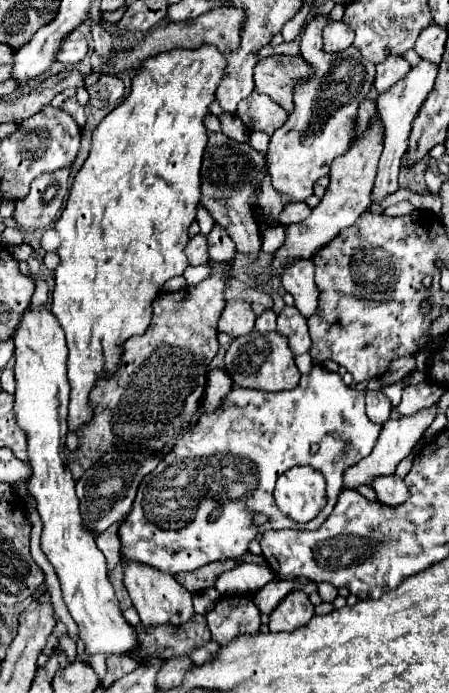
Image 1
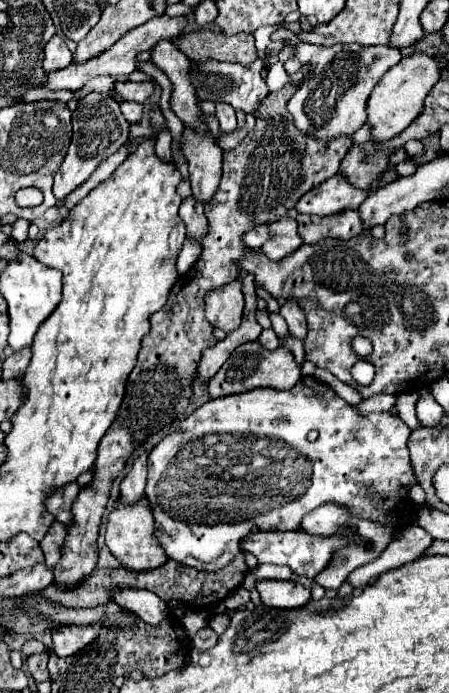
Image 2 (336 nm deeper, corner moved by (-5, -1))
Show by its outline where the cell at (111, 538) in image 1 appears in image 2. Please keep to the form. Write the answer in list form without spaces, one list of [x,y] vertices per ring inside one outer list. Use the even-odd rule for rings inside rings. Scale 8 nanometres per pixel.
[[[143,452],[143,454],[139,454],[139,458],[133,460],[129,472],[125,474],[125,478],[121,482],[121,500],[135,502],[137,498],[143,496],[145,480],[147,480],[147,456],[149,456],[149,452]]]

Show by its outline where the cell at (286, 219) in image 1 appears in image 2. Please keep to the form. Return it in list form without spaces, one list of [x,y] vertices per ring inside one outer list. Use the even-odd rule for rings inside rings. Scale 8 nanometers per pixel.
[[[255,226],[251,232],[247,232],[247,236],[243,238],[247,242],[247,248],[261,248],[263,242],[267,240],[267,226]]]

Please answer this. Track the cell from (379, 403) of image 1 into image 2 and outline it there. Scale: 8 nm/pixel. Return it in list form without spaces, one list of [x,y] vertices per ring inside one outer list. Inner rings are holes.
[[[377,394],[367,400],[363,400],[359,406],[355,406],[361,414],[369,412],[389,412],[395,406],[395,396],[393,394]]]

